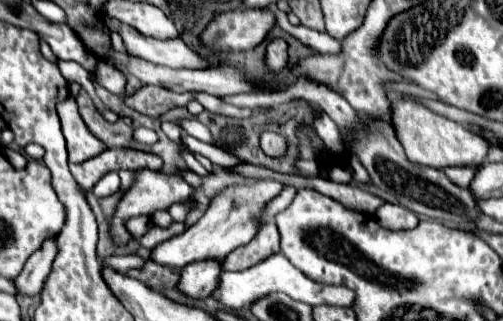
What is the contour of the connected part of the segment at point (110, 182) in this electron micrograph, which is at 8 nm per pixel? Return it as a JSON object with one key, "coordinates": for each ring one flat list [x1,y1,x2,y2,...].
{"coordinates":[[109,172,95,184,95,190,91,190,97,198,107,198,115,194,121,186,121,178,117,172]]}

